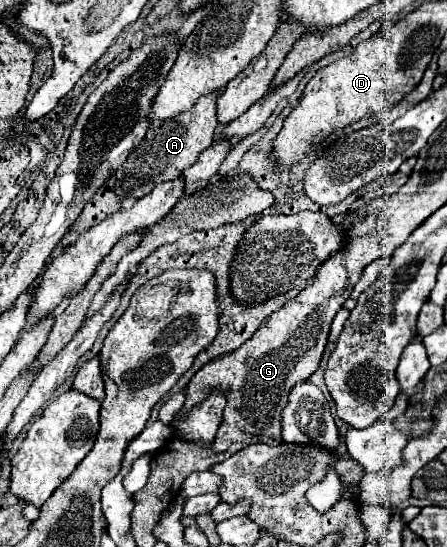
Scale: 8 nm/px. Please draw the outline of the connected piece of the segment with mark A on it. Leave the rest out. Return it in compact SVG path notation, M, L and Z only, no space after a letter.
M222 91L218 93L206 93L206 97L200 97L196 101L196 105L192 105L186 113L178 113L178 117L172 117L170 121L162 121L162 125L154 125L150 127L146 139L128 155L126 163L122 167L118 167L116 171L116 193L120 197L132 197L132 199L140 199L144 195L148 195L158 183L164 181L172 181L176 177L180 177L180 173L194 165L194 161L198 161L198 155L208 149L214 143L214 131L220 125L216 119L216 99L222 95Z

